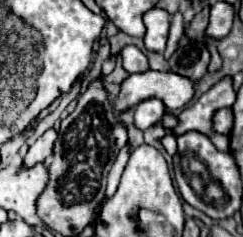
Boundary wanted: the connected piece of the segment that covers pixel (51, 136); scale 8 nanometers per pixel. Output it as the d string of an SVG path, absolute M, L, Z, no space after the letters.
M51 128L47 130L41 138L35 140L35 144L29 146L29 152L25 154L23 160L23 168L33 168L39 162L45 162L45 158L49 158L53 154L53 142L57 140L57 132Z

